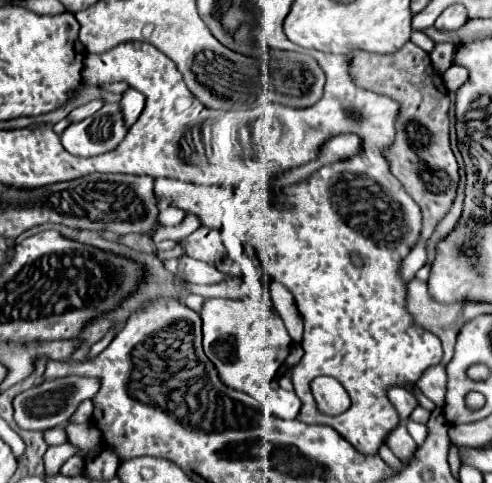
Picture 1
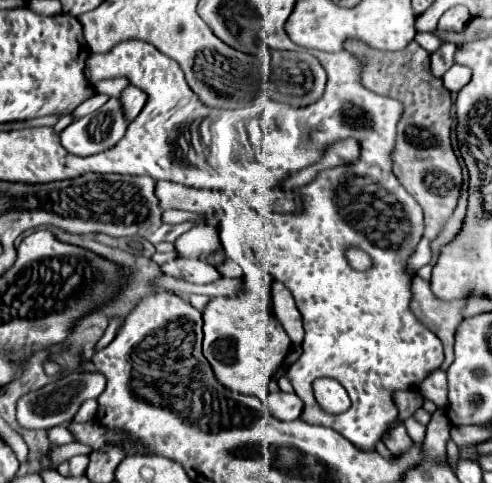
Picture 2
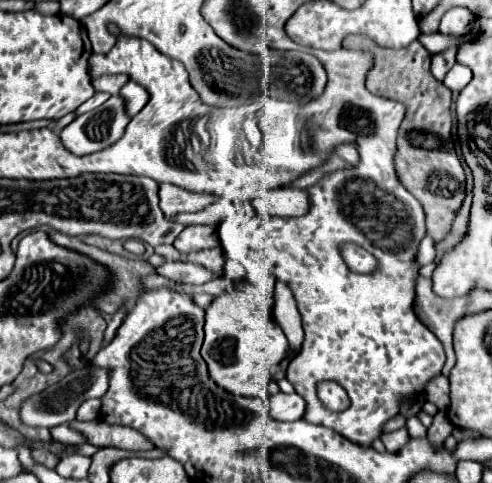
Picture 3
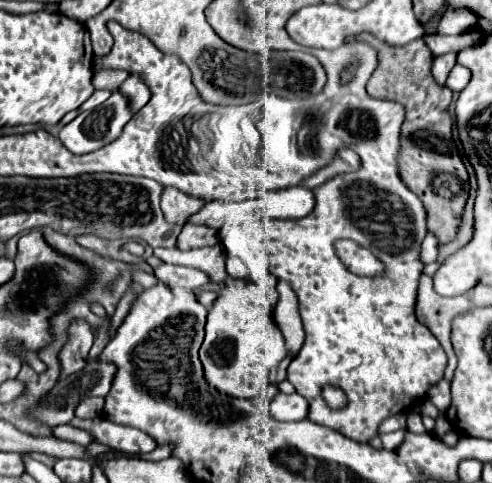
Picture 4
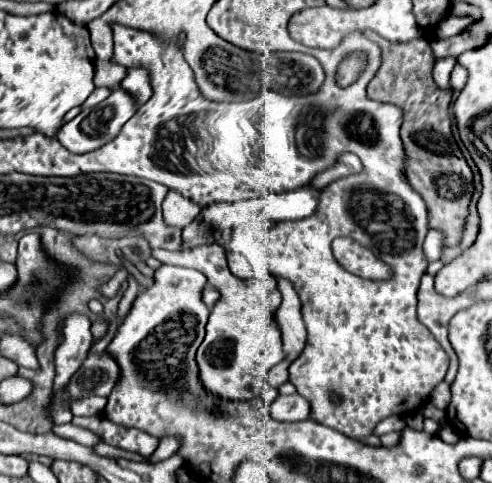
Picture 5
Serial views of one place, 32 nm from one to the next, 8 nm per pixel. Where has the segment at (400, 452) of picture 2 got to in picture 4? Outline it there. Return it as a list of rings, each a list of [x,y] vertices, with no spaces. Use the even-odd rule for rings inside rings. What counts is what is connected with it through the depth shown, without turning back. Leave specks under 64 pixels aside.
[[[396,430],[396,432],[390,432],[390,434],[382,434],[382,444],[384,444],[386,450],[396,450],[402,442],[404,442],[402,430]]]

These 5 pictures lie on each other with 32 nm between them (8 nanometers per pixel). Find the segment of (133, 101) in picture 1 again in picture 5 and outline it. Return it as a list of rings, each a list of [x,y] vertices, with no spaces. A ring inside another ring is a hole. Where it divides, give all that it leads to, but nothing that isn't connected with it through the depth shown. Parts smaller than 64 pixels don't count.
[[[128,68],[128,74],[122,80],[120,88],[126,90],[136,100],[136,106],[146,104],[148,98],[150,98],[150,84],[148,84],[148,76],[146,76],[144,70]]]

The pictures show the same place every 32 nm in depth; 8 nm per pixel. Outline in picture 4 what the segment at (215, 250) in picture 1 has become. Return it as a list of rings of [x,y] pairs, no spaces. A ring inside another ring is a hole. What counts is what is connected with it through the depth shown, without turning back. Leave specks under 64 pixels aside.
[[[186,224],[178,236],[177,248],[188,251],[218,243],[217,231],[205,225]]]

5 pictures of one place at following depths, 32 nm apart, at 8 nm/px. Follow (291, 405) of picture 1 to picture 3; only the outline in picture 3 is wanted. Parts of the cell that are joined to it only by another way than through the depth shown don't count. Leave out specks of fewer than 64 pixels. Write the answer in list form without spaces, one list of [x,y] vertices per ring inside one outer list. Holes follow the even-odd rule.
[[[278,392],[268,398],[268,406],[270,406],[272,418],[276,420],[288,420],[288,414],[290,414],[290,420],[300,420],[304,414],[306,402],[296,392],[294,394]]]

